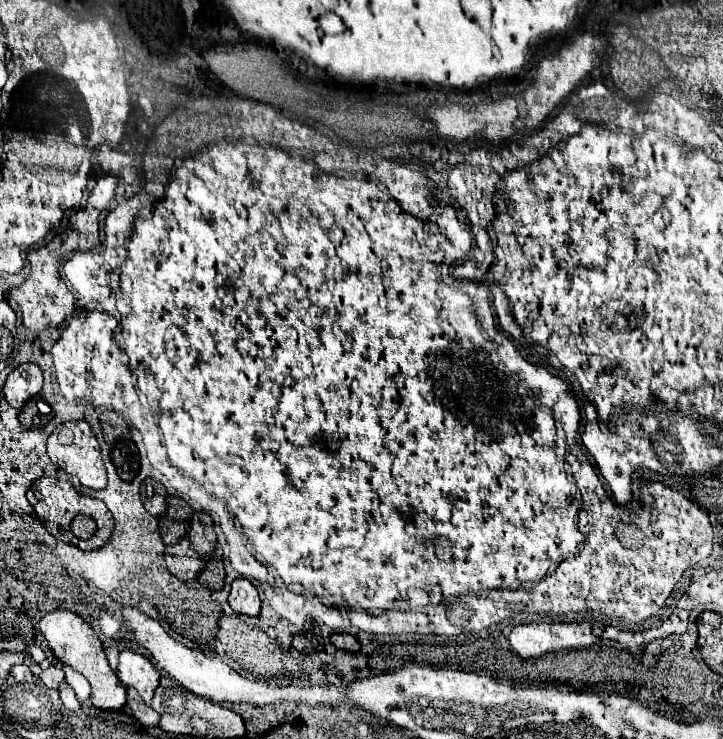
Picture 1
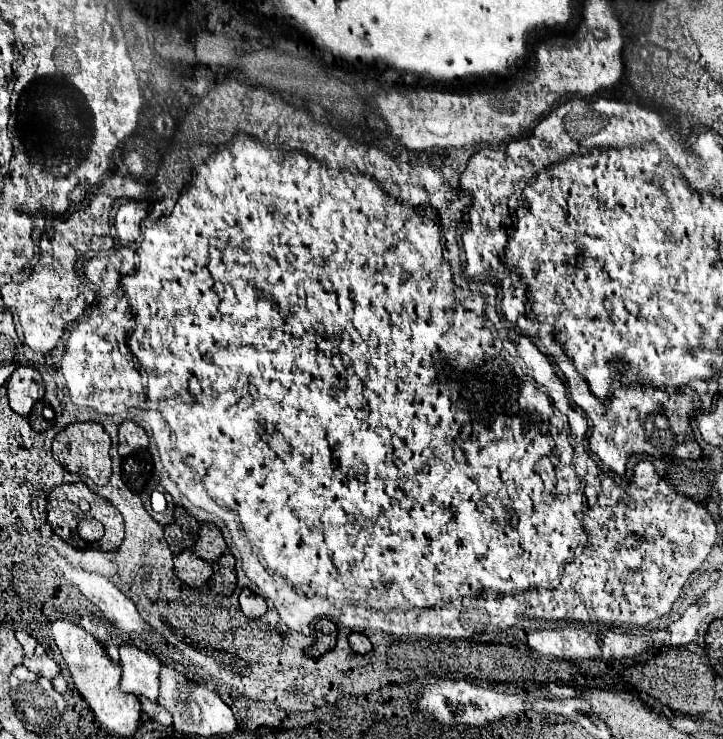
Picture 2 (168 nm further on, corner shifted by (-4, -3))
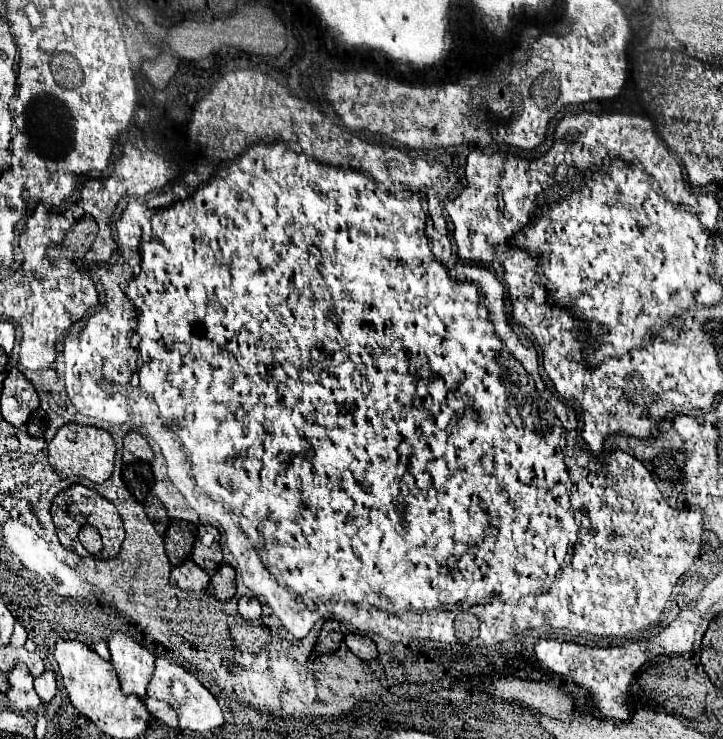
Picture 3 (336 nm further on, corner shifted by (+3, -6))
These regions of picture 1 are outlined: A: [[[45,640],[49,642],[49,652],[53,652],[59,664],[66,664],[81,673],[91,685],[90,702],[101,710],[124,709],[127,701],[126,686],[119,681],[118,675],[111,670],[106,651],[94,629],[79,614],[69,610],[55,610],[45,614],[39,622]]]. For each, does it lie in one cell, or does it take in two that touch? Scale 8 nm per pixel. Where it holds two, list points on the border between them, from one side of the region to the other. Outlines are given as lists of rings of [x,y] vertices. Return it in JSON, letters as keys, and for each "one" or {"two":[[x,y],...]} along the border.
{"A":"one"}

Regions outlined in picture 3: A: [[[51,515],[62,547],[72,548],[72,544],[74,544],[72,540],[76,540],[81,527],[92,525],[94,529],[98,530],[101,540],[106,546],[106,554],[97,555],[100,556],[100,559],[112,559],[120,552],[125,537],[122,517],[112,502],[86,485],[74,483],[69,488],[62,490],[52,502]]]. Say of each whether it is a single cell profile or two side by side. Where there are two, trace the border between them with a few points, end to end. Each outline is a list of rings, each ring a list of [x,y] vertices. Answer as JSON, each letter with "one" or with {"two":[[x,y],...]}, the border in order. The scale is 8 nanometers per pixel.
{"A":"one"}

